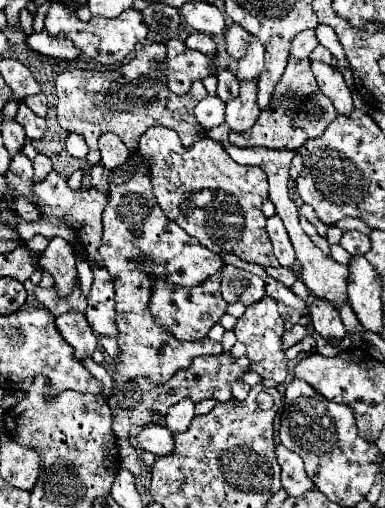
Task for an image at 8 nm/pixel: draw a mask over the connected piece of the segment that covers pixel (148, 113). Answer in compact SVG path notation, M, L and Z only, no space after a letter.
M145 45L135 59L127 65L121 65L113 71L65 71L57 75L57 121L69 133L79 133L89 145L87 165L83 169L91 169L99 161L97 139L103 133L115 133L129 151L137 151L137 143L141 135L155 125L177 131L185 149L191 149L197 141L205 137L205 129L195 119L195 105L207 97L207 89L201 81L193 83L185 95L173 95L165 87L165 79L153 71L151 61L165 59L165 45Z

